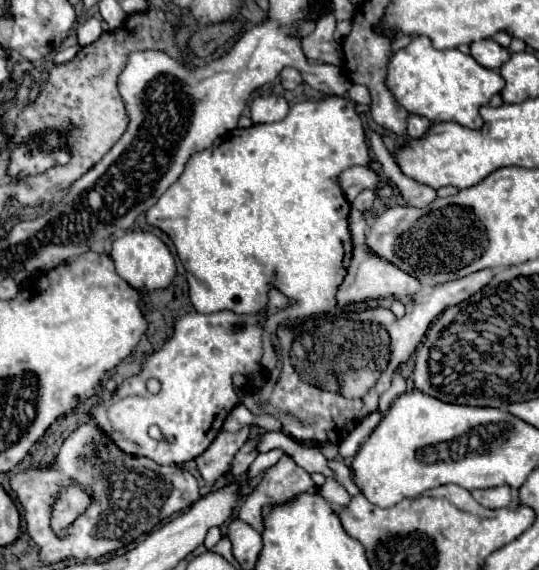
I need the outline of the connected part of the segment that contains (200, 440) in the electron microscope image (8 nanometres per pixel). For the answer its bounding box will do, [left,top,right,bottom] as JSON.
[91,312,261,466]

